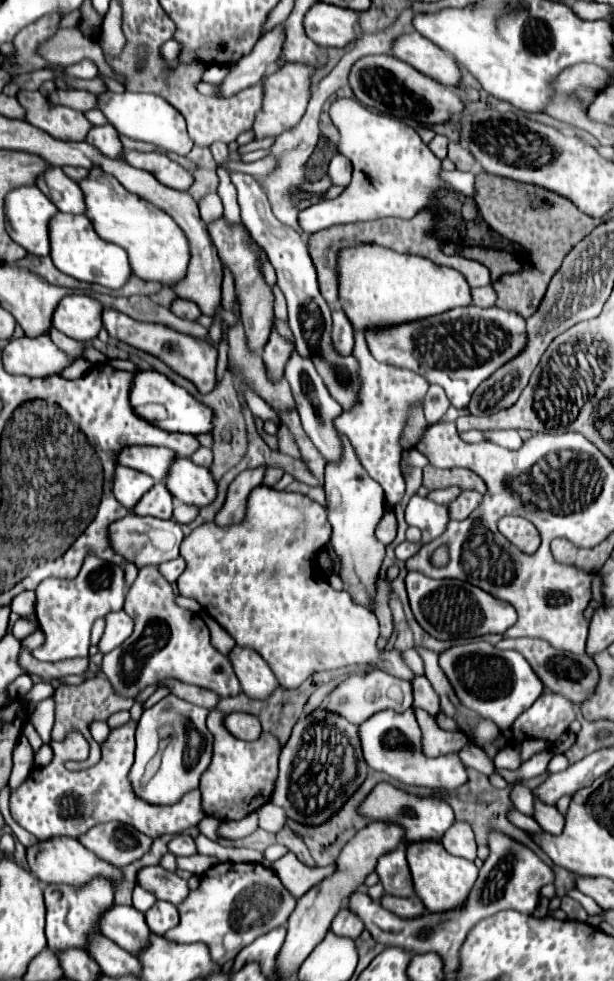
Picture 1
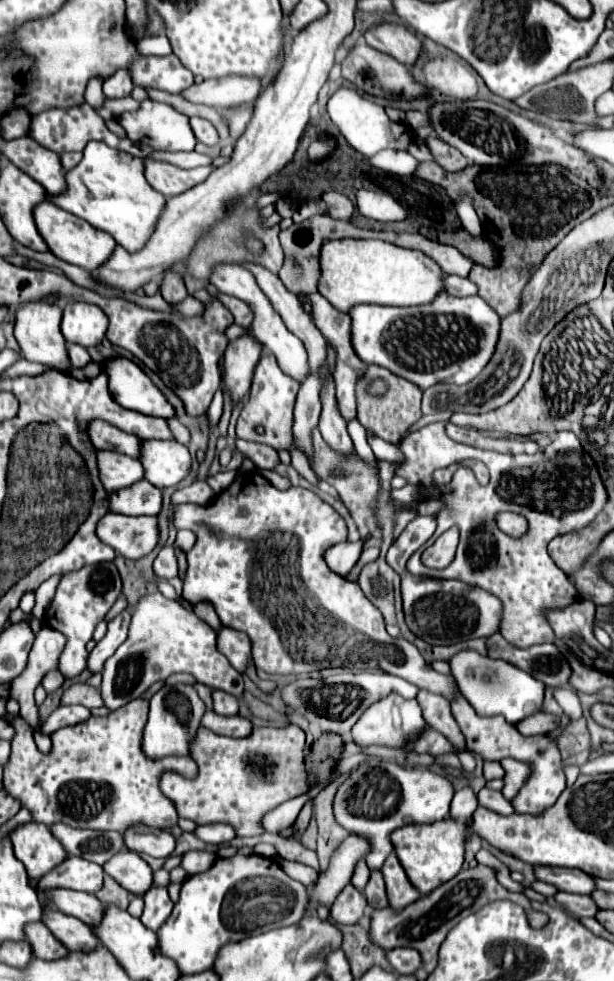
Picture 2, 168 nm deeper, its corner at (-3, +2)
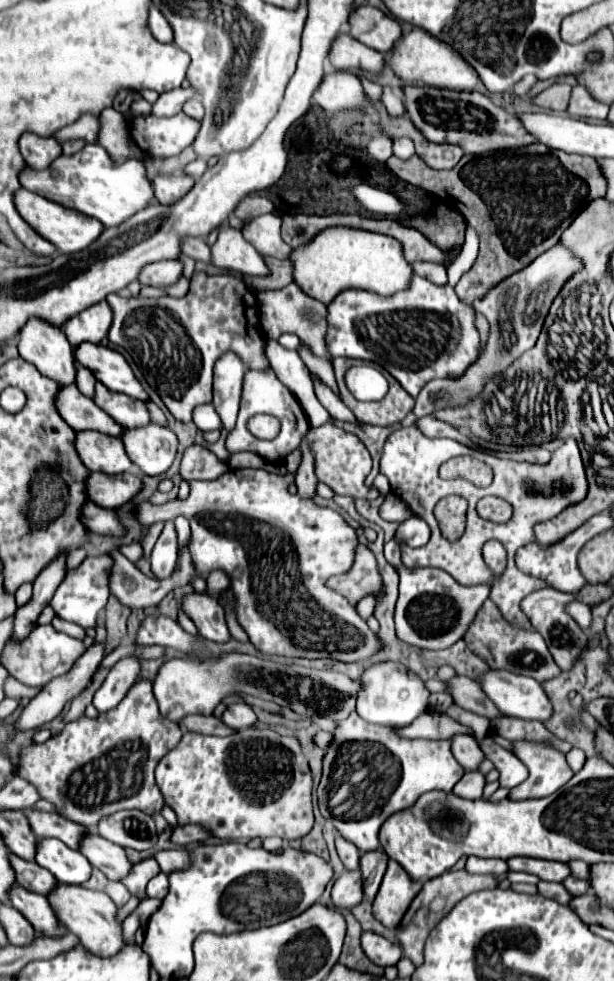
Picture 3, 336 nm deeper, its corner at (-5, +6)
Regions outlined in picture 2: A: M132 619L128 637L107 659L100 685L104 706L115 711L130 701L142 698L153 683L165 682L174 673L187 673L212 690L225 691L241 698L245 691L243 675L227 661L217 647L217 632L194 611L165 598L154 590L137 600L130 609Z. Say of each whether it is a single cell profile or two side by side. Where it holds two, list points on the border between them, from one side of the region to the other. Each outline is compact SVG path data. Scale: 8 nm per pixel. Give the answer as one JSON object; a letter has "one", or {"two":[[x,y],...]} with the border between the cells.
{"A":"one"}

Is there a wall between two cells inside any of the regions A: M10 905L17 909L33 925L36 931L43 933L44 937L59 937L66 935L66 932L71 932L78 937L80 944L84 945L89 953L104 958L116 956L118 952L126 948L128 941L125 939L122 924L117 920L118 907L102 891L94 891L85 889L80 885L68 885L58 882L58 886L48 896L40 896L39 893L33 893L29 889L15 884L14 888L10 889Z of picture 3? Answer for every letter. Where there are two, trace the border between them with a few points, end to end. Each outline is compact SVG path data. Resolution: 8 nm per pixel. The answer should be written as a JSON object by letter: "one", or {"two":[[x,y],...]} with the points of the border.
{"A":{"two":[[46,896],[50,907],[66,931]]}}

